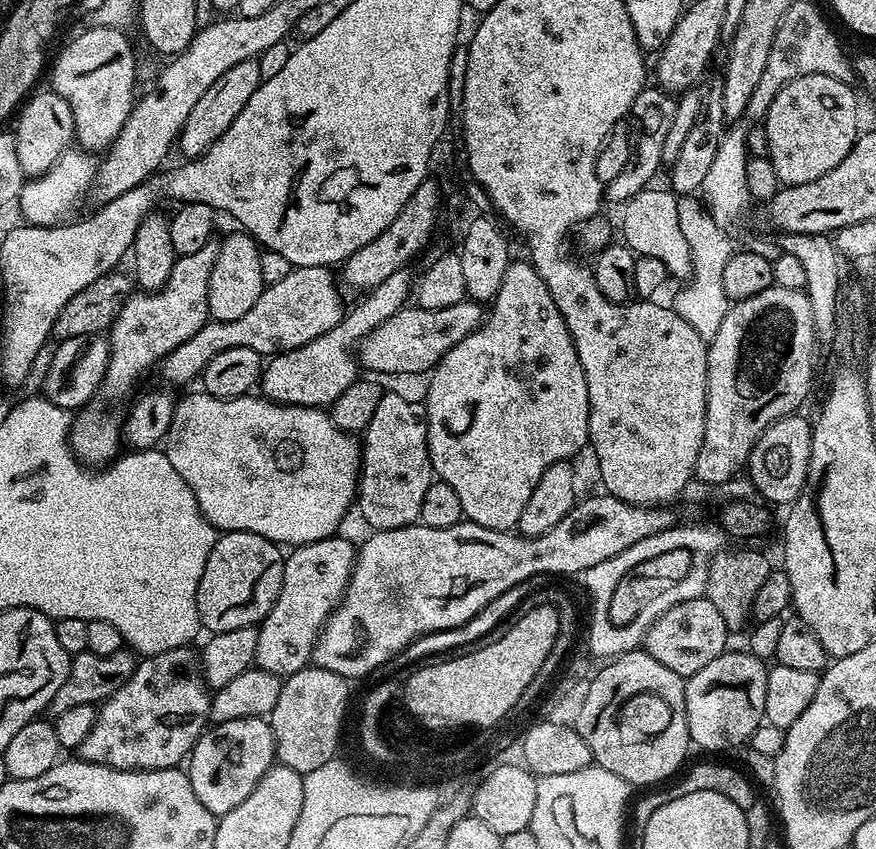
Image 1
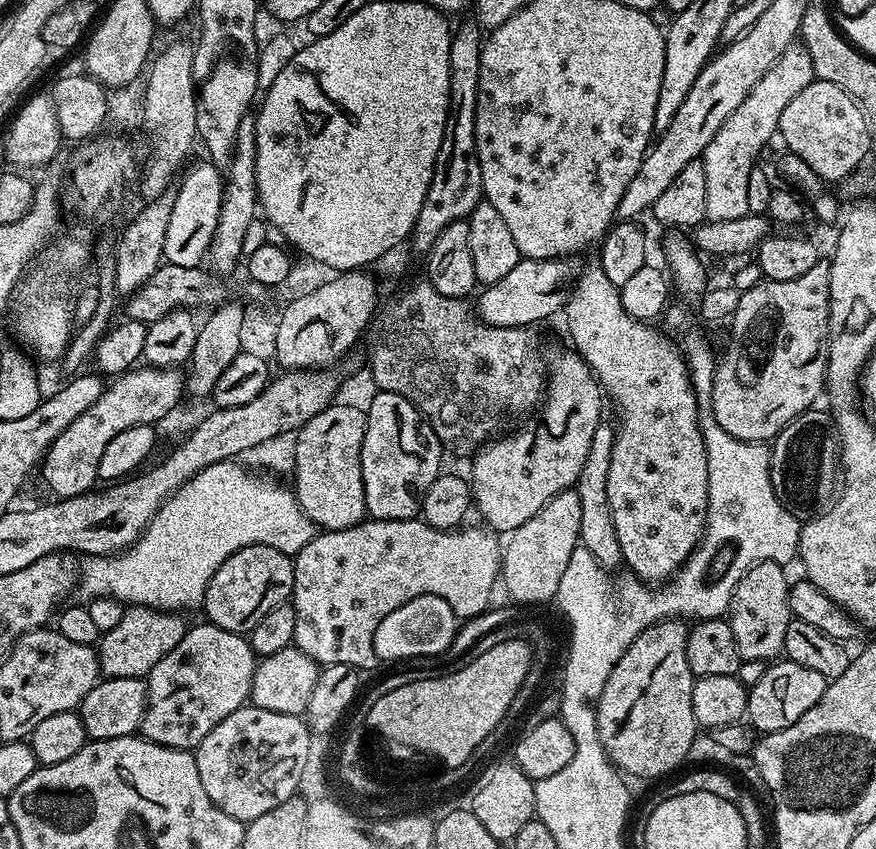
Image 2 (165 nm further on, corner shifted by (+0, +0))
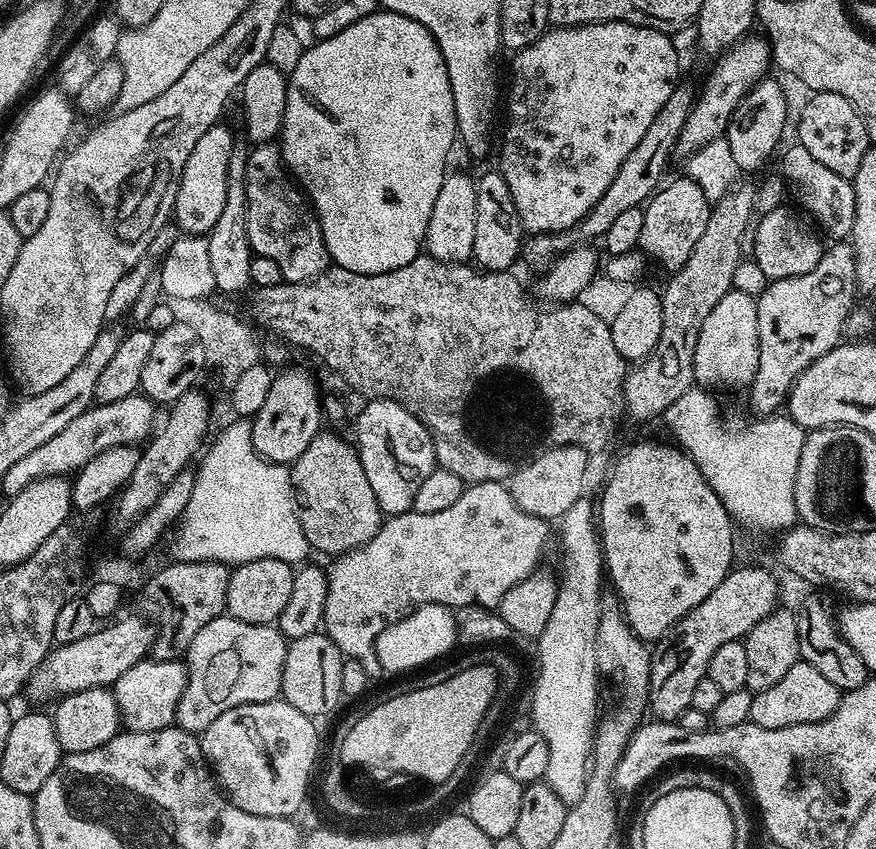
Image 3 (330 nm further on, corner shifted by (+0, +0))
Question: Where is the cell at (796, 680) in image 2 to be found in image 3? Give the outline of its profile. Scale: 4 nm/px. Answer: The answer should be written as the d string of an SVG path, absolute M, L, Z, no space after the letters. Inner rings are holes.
M799 659L794 666L790 666L790 670L786 670L786 675L779 682L770 686L770 690L753 695L748 719L758 726L766 726L766 730L826 720L830 714L834 714L841 695L840 688L834 686L834 682L828 681L819 670L814 670L814 666Z

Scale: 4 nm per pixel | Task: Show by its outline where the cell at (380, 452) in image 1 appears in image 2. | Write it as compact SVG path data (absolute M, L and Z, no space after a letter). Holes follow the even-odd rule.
M379 391L367 411L365 440L361 448L362 482L365 488L365 510L373 520L414 520L421 515L426 490L441 475L438 434L424 415L402 394Z

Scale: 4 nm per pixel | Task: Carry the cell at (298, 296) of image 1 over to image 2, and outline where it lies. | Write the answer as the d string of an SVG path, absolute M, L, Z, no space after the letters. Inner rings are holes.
M137 366L115 377L105 387L98 402L94 402L94 406L90 406L90 410L86 410L78 418L74 418L74 422L70 422L70 426L66 426L66 430L62 430L62 434L48 449L42 462L42 469L44 468L44 484L53 492L53 497L65 498L93 491L98 484L99 463L106 446L119 433L131 427L143 424L159 425L158 422L163 416L168 416L175 410L180 395L182 397L185 395L185 379L185 373L180 368L154 368L151 366Z

